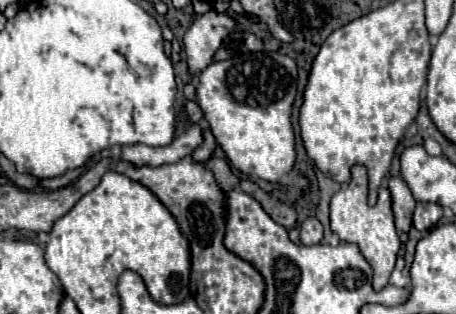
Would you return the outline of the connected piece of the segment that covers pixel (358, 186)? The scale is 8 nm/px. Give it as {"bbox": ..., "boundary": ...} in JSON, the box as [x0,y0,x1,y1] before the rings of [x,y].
{"bbox":[330,164,400,290],"boundary":[[[362,164],[352,168],[352,180],[332,196],[330,202],[330,228],[340,236],[342,242],[352,242],[360,248],[362,256],[370,262],[374,270],[374,290],[382,290],[388,284],[388,278],[394,270],[396,256],[400,250],[400,238],[394,228],[394,214],[392,214],[392,198],[388,188],[380,188],[378,204],[372,208],[368,206],[368,172]]]}

